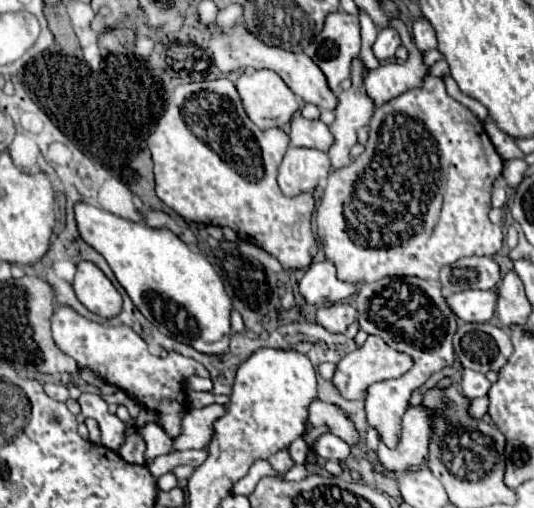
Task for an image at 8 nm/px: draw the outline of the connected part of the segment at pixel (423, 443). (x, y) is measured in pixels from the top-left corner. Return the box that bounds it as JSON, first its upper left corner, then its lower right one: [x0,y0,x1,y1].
[374,406,432,474]

